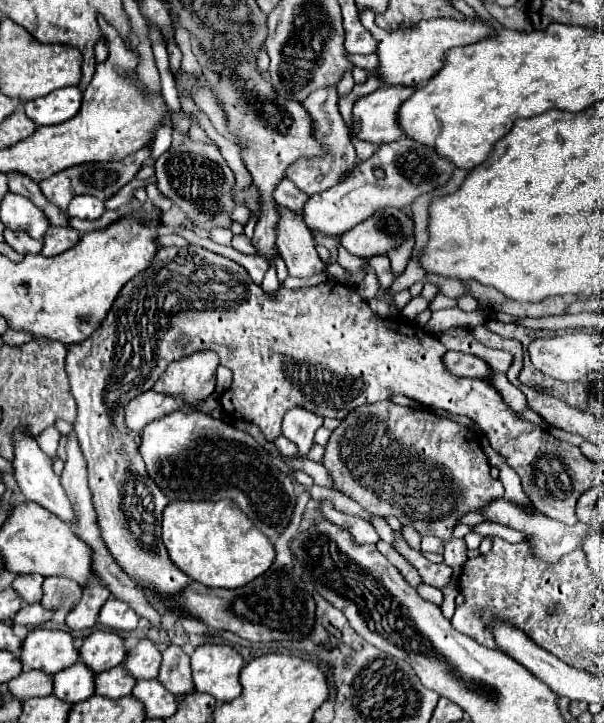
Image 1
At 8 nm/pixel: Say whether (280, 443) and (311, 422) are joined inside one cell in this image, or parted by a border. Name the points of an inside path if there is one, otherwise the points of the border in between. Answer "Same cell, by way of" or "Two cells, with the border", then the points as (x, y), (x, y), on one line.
Two cells, with the border (282, 434), (283, 436), (285, 436), (285, 438), (289, 439), (291, 442), (293, 442), (293, 444), (297, 446), (298, 455)

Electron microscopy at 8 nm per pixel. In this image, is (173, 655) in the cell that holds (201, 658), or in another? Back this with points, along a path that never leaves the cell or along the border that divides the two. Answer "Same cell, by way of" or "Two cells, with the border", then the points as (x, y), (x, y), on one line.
Two cells, with the border (189, 652), (192, 679), (194, 682), (194, 691)

